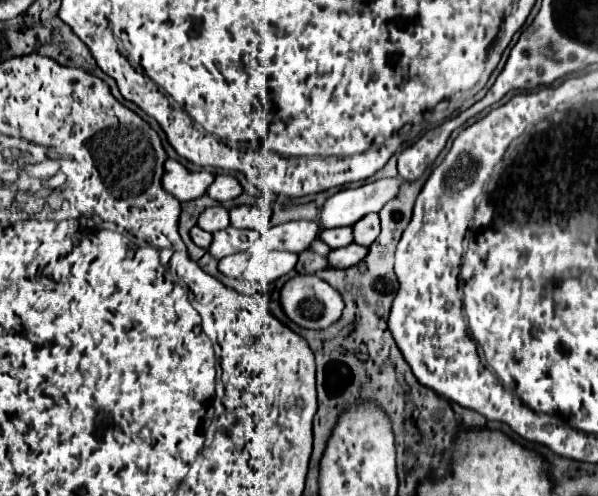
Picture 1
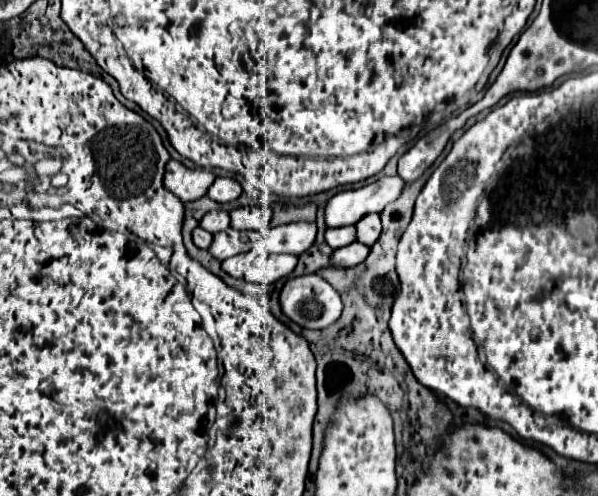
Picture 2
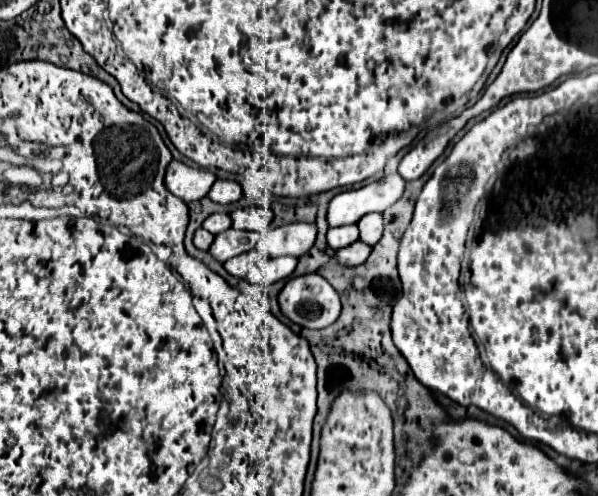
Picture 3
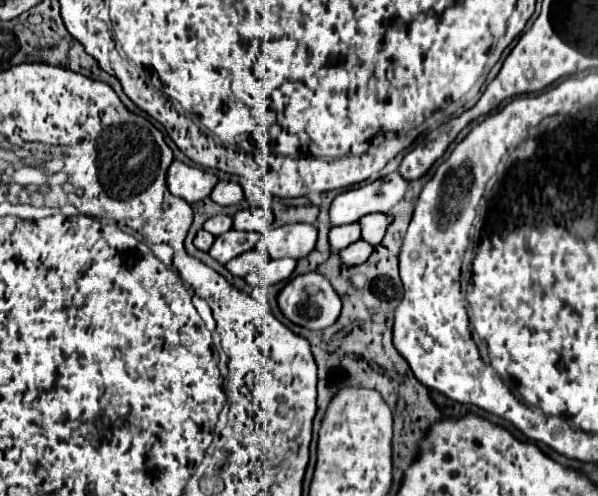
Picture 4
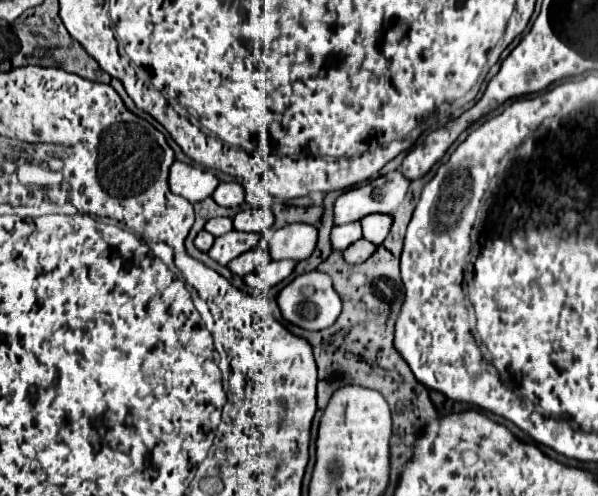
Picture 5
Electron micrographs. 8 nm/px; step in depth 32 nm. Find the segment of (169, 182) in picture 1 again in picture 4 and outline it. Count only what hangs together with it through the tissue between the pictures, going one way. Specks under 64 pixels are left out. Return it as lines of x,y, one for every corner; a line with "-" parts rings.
174,160
168,170
168,188
172,194
184,198
186,202
198,202
210,196
212,186
216,186
218,178
202,168
188,166
184,162

